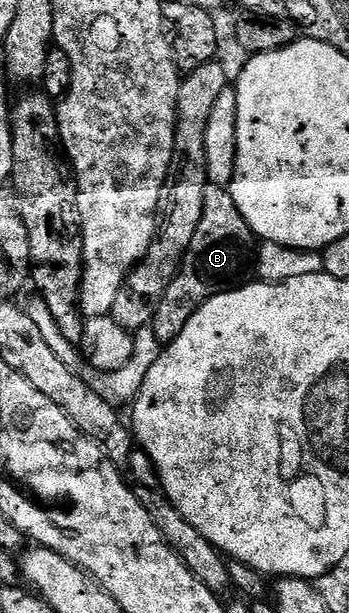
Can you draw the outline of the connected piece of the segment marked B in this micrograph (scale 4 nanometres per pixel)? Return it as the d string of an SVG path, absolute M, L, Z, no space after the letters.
M207 185L204 192L204 216L200 216L196 236L186 250L178 275L166 289L164 300L154 313L152 325L156 340L163 344L176 340L176 336L184 332L184 324L188 324L188 320L192 320L197 310L212 296L226 290L235 290L237 286L245 286L255 273L259 249L259 239L244 216L240 216L240 208L236 208L236 200L232 200L229 189L225 186Z

